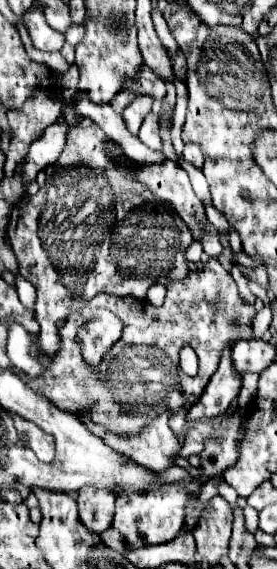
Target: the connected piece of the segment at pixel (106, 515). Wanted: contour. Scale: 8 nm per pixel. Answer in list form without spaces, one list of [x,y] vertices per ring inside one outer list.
[[[83,487],[77,497],[81,523],[85,523],[85,527],[97,533],[103,533],[105,529],[111,527],[113,505],[115,505],[115,495],[109,495],[109,491],[105,489]]]

